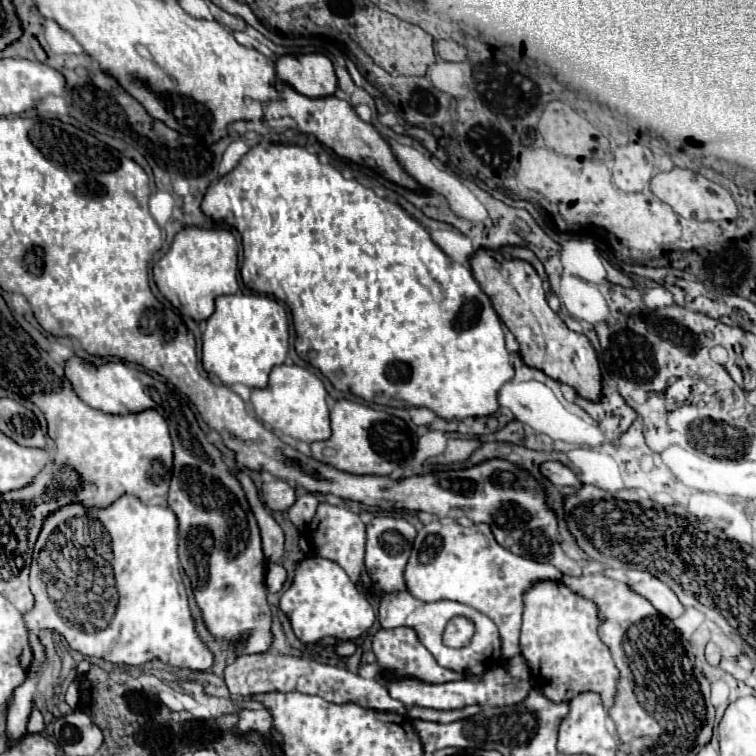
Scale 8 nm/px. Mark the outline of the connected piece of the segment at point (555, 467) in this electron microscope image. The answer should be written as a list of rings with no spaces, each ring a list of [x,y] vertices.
[[[545,462],[545,464],[541,464],[541,472],[545,478],[549,478],[557,486],[563,486],[563,488],[583,486],[583,482],[577,478],[577,474],[561,462]]]

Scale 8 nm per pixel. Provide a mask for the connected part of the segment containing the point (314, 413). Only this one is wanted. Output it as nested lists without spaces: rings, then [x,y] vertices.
[[[279,364],[269,374],[269,384],[265,388],[251,390],[251,404],[255,414],[281,434],[293,436],[307,444],[315,440],[327,440],[331,436],[329,426],[329,408],[327,408],[327,390],[323,382],[303,366],[297,364]]]

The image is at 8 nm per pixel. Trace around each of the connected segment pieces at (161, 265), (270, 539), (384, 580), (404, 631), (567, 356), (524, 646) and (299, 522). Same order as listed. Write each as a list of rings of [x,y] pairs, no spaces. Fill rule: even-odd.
[[[183,228],[169,252],[155,262],[153,278],[159,292],[181,312],[195,322],[207,320],[215,310],[215,298],[223,294],[235,294],[239,290],[238,243],[227,228]]]
[[[239,468],[235,472],[237,480],[241,482],[243,490],[245,490],[245,496],[247,496],[247,502],[255,514],[255,520],[259,524],[259,530],[261,530],[261,540],[263,540],[263,554],[269,562],[279,562],[281,556],[283,556],[283,550],[285,550],[285,534],[281,530],[281,526],[273,520],[273,516],[269,512],[265,512],[259,496],[257,496],[257,490],[255,490],[255,484],[251,482],[251,478],[247,474],[239,474]]]
[[[377,516],[367,524],[367,546],[365,546],[365,568],[373,580],[373,584],[381,592],[403,592],[405,586],[405,564],[409,560],[413,540],[415,540],[415,526],[409,524],[405,518],[393,516]]]
[[[395,628],[395,630],[379,630],[373,638],[373,652],[377,656],[377,664],[387,670],[393,676],[413,676],[425,682],[449,682],[449,680],[461,680],[465,678],[459,672],[447,670],[443,666],[437,666],[435,658],[431,656],[431,652],[417,642],[415,632],[409,628]]]
[[[479,248],[469,256],[469,266],[473,278],[479,282],[481,290],[491,298],[495,312],[503,324],[513,332],[521,346],[523,362],[531,368],[543,370],[553,380],[565,382],[575,388],[575,392],[589,400],[599,400],[601,394],[601,372],[597,364],[597,354],[589,344],[587,336],[577,334],[565,326],[565,322],[555,314],[547,300],[543,280],[529,262],[517,258],[505,258],[497,250]]]
[[[537,582],[525,594],[525,612],[521,628],[521,654],[529,662],[533,688],[541,690],[553,702],[569,702],[581,692],[597,692],[603,698],[605,706],[613,706],[619,670],[615,668],[611,652],[597,634],[597,624],[597,606],[591,600],[581,598],[561,582]]]
[[[303,494],[297,498],[297,502],[289,508],[289,520],[297,530],[303,530],[315,516],[315,510],[319,506],[319,498],[313,494]]]

